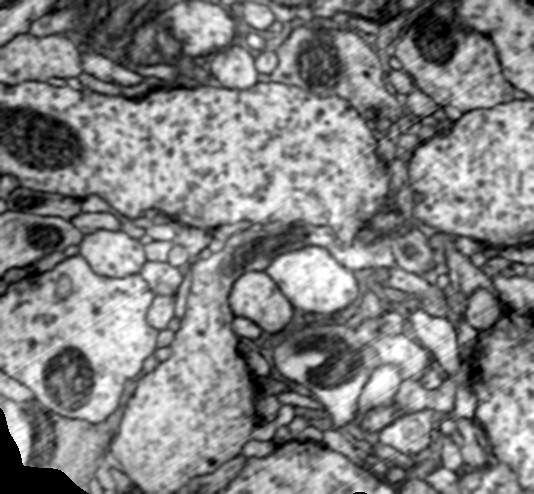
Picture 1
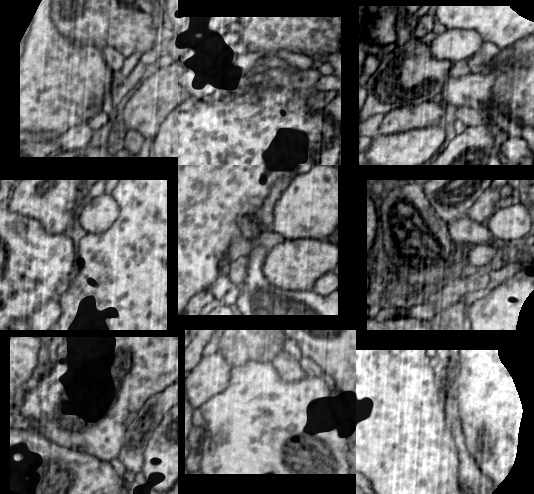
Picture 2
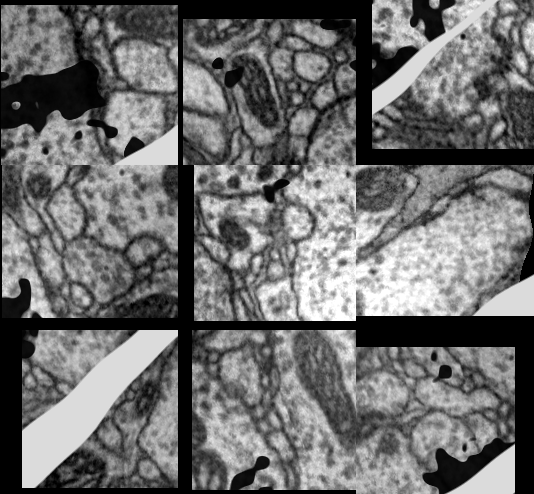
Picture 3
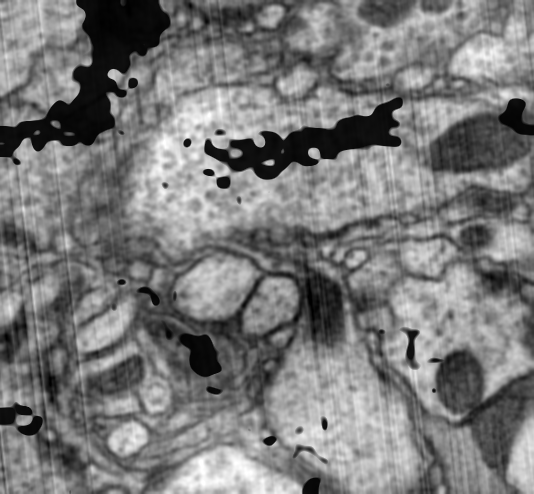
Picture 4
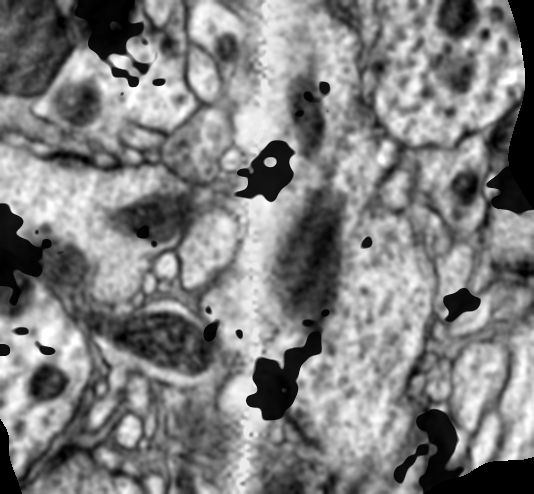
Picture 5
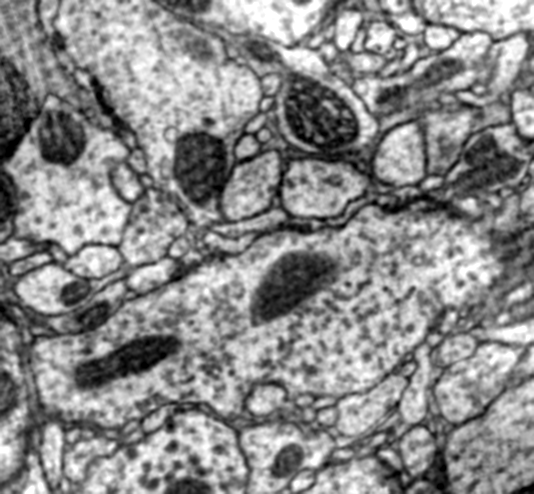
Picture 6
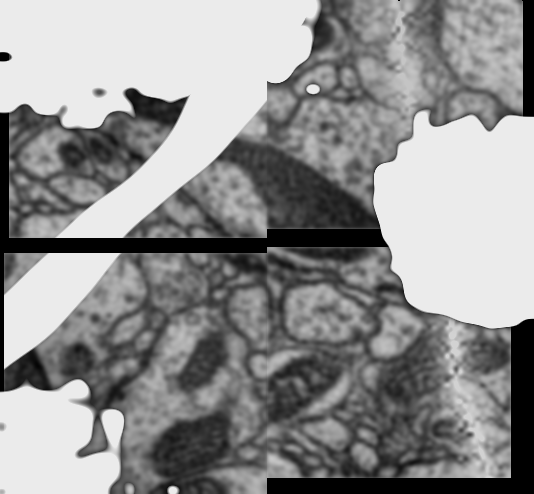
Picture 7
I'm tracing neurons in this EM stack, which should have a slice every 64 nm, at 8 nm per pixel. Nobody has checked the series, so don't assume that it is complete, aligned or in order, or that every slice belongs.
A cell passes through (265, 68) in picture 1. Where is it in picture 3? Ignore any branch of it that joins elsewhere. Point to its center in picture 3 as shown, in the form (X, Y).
(276, 269)

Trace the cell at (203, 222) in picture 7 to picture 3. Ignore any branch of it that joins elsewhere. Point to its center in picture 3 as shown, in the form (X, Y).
(51, 265)

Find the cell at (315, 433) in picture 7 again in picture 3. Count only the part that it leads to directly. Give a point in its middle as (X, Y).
(281, 57)

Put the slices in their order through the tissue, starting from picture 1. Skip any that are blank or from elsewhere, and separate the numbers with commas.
1, 4, 2, 3, 6, 5, 7

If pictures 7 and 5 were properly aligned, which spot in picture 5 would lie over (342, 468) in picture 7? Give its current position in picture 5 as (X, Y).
(109, 415)

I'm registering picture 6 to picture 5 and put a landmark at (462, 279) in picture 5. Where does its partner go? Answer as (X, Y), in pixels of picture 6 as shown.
(375, 414)

